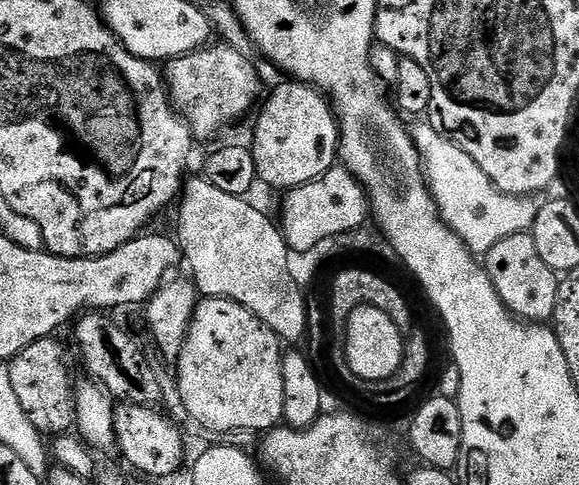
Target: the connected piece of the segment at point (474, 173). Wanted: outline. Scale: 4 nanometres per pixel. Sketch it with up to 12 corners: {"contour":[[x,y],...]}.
{"contour":[[411,133],[437,213],[474,255],[532,231],[536,197],[505,194],[463,148]]}

